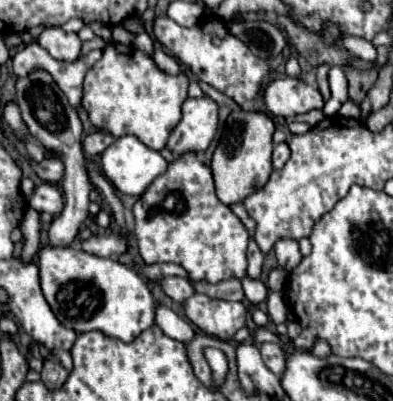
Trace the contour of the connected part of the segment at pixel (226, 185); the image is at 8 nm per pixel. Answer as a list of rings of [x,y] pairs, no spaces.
[[[234,111],[230,113],[220,143],[212,155],[212,175],[216,183],[216,195],[224,205],[242,203],[246,197],[262,189],[272,173],[272,133],[274,123],[264,113]]]

